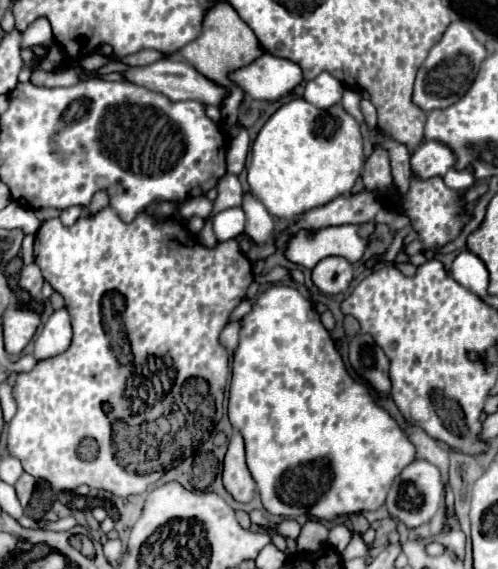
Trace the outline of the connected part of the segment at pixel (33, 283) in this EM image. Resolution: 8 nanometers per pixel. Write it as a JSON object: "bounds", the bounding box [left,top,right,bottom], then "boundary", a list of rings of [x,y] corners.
{"bounds":[18,264,44,296],"boundary":[[[28,264],[22,268],[20,272],[20,280],[18,280],[20,288],[24,288],[26,292],[30,292],[32,296],[36,296],[40,290],[42,290],[42,284],[44,284],[44,278],[42,278],[42,272],[36,264]]]}

